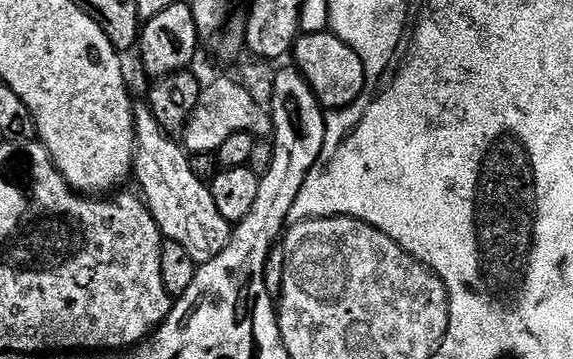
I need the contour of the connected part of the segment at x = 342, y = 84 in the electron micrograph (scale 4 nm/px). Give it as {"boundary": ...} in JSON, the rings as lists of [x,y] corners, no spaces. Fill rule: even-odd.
{"boundary":[[[331,31],[303,33],[293,51],[297,67],[306,75],[324,108],[346,108],[361,99],[366,89],[366,64],[348,43]]]}

